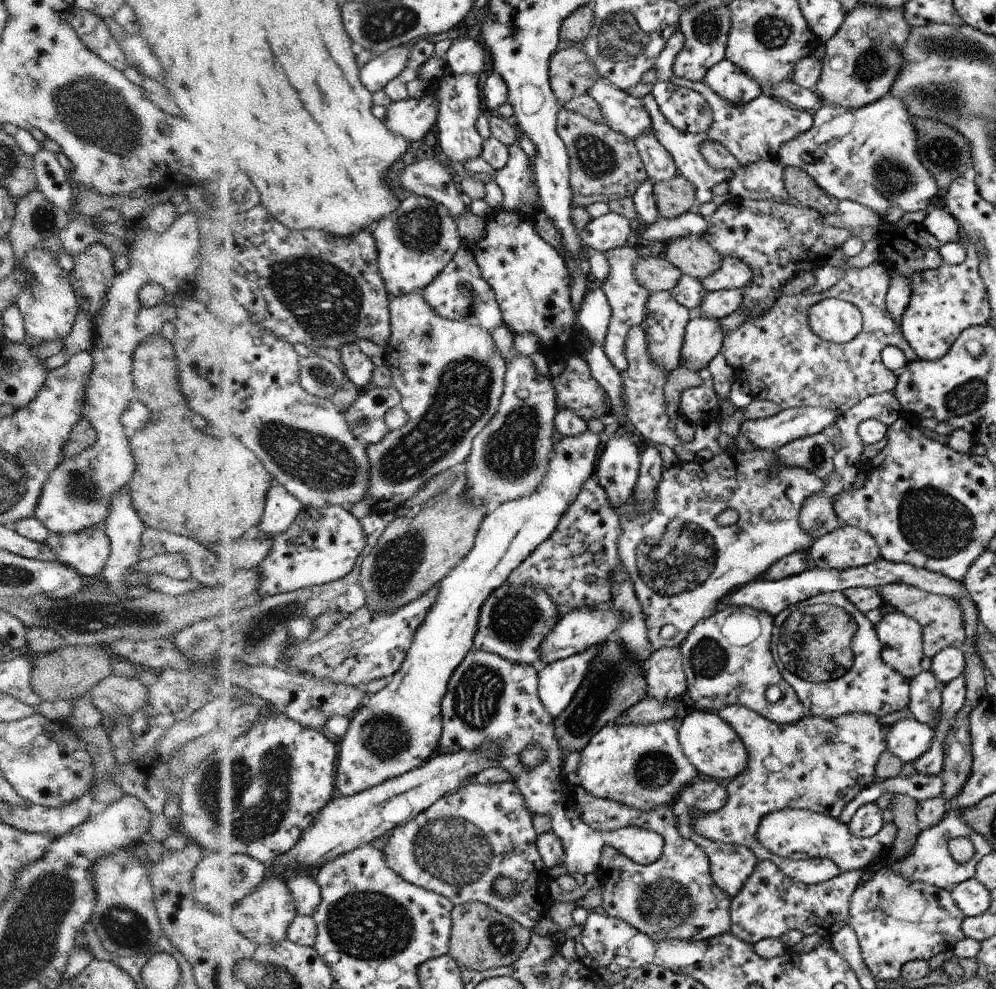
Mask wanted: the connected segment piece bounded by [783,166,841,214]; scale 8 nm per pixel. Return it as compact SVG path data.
M788 166L783 175L784 188L794 202L820 213L834 214L838 210L841 201L824 192L805 169Z

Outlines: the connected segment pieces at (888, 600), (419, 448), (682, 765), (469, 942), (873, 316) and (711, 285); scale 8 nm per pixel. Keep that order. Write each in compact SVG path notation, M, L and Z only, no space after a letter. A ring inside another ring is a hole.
M892 583L878 590L882 595L885 609L903 612L925 629L925 653L928 658L938 655L948 647L959 648L965 642L964 610L960 604L947 596L932 594L921 588L904 583Z
M424 291L395 297L391 302L394 338L388 346L387 364L391 367L395 384L402 393L404 410L410 415L410 422L401 430L391 431L386 440L368 446L372 462L370 494L354 504L352 512L358 520L368 518L374 512L387 513L404 507L408 500L442 472L463 467L470 456L473 441L497 414L504 394L505 375L508 365L498 352L492 332L474 326L466 320L450 320L440 316L426 300Z
M676 717L654 724L610 724L597 732L590 742L580 751L580 766L576 770L580 778L580 787L596 798L617 801L630 808L638 808L642 812L650 812L654 808L670 805L675 802L684 786L690 786L698 776L697 768L684 754L678 742L680 721Z
M468 902L466 904L455 905L453 910L454 928L452 932L451 955L461 964L468 966L470 970L486 971L498 967L506 967L517 962L518 958L525 952L529 946L532 934L537 932L540 936L555 934L558 931L558 925L551 920L548 914L540 919L534 929L524 928L518 921L515 921L509 916L503 915L497 909L490 908L489 905L480 902Z
M841 248L829 252L827 258L828 265L844 268L840 282L824 292L782 295L768 312L743 322L725 337L720 352L734 368L736 381L750 386L753 399L775 402L781 409L822 407L841 414L869 396L894 391L898 375L884 366L881 358L884 348L895 346L903 350L909 362L919 359L903 336L901 324L894 322L886 310L890 276L881 258L866 268L846 266L849 258ZM828 298L851 302L862 314L861 331L846 344L822 340L810 330L809 308Z
M727 256L723 258L721 268L718 272L710 274L706 279L702 278L702 288L706 292L716 292L719 290L742 289L752 282L753 272L744 264L740 258Z

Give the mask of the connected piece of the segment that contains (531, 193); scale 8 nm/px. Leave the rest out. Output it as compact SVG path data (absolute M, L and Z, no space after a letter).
M513 142L507 147L507 162L494 177L504 194L504 202L498 209L517 212L516 206L530 204L539 210L540 200L538 187L533 179L532 161L518 142Z

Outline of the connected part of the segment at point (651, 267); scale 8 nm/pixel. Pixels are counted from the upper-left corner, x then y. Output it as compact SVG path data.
M640 256L634 266L634 278L651 293L672 290L682 275L666 257Z

